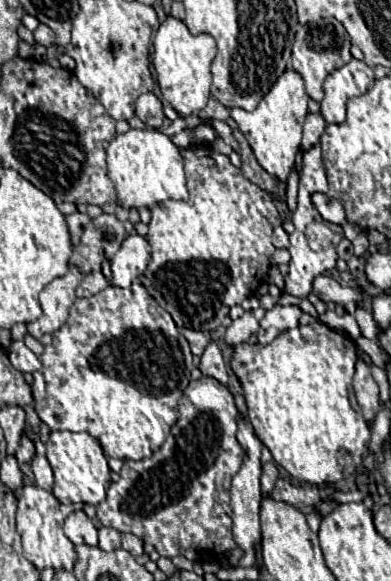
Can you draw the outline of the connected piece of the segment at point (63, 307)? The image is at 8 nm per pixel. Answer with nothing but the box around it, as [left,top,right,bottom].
[27,266,83,340]

